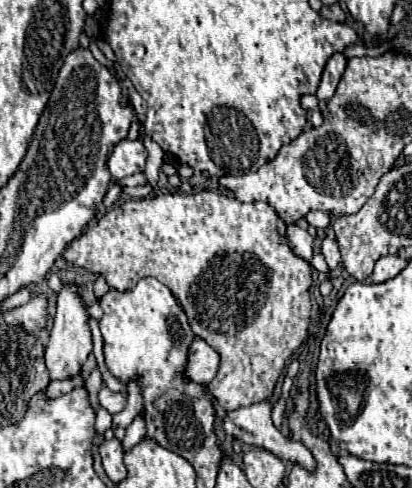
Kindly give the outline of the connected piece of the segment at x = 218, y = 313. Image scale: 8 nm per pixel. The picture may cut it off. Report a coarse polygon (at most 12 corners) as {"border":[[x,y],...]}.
{"border":[[126,200],[64,258],[154,276],[220,354],[224,410],[306,340],[312,266],[266,202]]}

